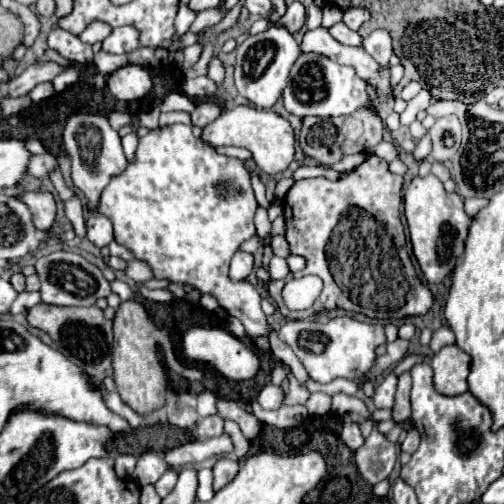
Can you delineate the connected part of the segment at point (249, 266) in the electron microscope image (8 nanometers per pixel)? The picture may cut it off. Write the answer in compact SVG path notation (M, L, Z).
M238 251L230 263L230 279L244 281L252 273L252 269L254 269L254 257L250 253Z

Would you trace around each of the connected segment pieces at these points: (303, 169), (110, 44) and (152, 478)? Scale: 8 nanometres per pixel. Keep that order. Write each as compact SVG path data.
M300 165L300 167L292 173L292 179L294 179L294 181L300 181L300 179L314 179L314 177L338 179L340 173L334 171L332 167L322 167L322 165Z
M118 27L104 41L102 49L108 53L128 53L140 45L140 33L136 27Z
M148 451L144 455L138 457L136 469L132 473L132 479L138 485L148 485L148 483L156 483L160 479L160 475L164 475L170 469L170 465L164 461L164 457L160 453Z

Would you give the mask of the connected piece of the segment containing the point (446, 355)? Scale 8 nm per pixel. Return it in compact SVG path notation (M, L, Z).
M448 345L438 351L432 361L434 389L442 395L460 395L468 391L466 377L470 373L470 355L456 345Z

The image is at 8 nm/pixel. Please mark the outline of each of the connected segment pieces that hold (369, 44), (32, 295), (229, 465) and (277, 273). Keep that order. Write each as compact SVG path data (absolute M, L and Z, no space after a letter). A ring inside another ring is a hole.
M376 29L372 31L364 41L362 41L362 49L374 57L374 61L380 65L380 69L388 69L388 61L392 57L392 39L388 35L388 31L384 29Z
M22 291L18 297L16 297L16 301L12 303L12 309L10 309L10 313L24 313L24 311L28 311L28 309L32 309L34 305L38 305L42 299L40 299L40 291Z
M222 457L222 459L218 459L214 463L212 473L214 473L214 491L220 491L224 485L228 485L236 477L236 473L238 473L238 461Z
M274 257L270 261L270 269L268 271L270 271L270 279L284 279L290 273L290 269L286 265L286 259L280 259L280 257Z

